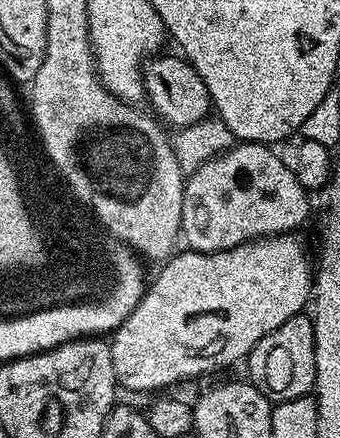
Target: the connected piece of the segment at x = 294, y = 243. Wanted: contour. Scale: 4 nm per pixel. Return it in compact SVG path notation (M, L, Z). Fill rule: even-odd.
M291 232L288 234L274 234L270 238L256 238L252 242L245 242L244 244L240 244L236 248L232 248L231 250L221 250L220 252L212 252L211 254L201 254L200 252L196 252L192 249L187 249L185 251L186 254L181 254L181 252L175 253L173 257L169 259L165 263L166 266L163 268L162 271L159 272L158 275L153 275L152 281L146 287L146 294L140 300L140 304L138 307L133 310L132 313L128 316L128 320L124 320L124 324L120 324L118 329L113 331L112 337L109 339L110 343L110 351L112 352L112 364L114 365L114 376L119 387L122 386L126 390L158 390L154 392L162 392L165 386L174 386L177 382L182 382L185 378L198 378L201 374L210 374L213 370L222 370L225 366L230 366L233 362L241 363L243 359L245 359L251 352L252 348L255 344L257 344L260 340L264 340L264 336L268 336L268 332L272 332L276 328L280 328L280 324L284 324L284 320L288 320L292 316L296 316L297 314L303 313L307 309L308 303L311 301L312 298L312 291L314 288L314 275L316 273L315 267L312 265L312 258L309 258L306 255L306 246L304 243L298 239L299 235L297 233Z

